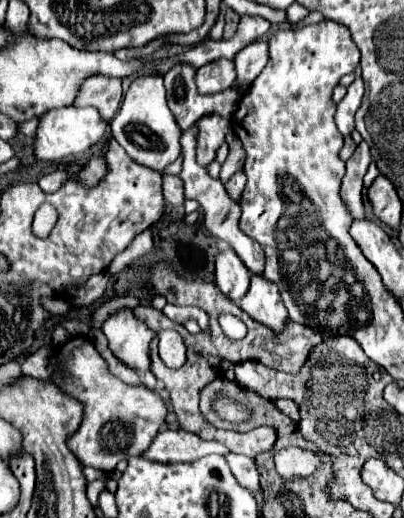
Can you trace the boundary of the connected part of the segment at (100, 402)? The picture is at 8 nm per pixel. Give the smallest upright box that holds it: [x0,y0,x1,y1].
[53,336,167,472]

